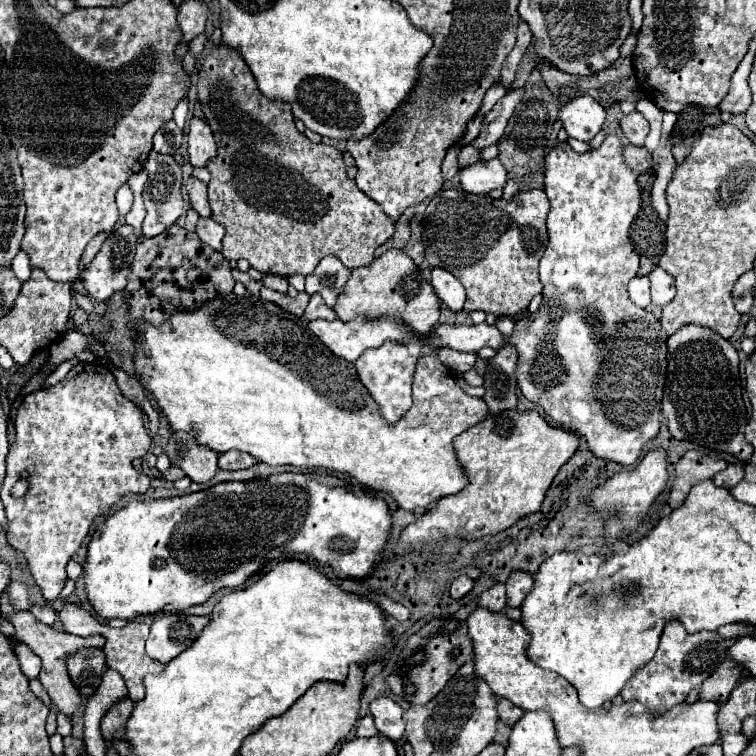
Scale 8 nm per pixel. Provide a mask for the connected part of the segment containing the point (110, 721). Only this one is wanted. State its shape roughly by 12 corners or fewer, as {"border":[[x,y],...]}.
{"border":[[130,698],[116,702],[102,718],[102,736],[114,732],[130,718],[134,702]]}

